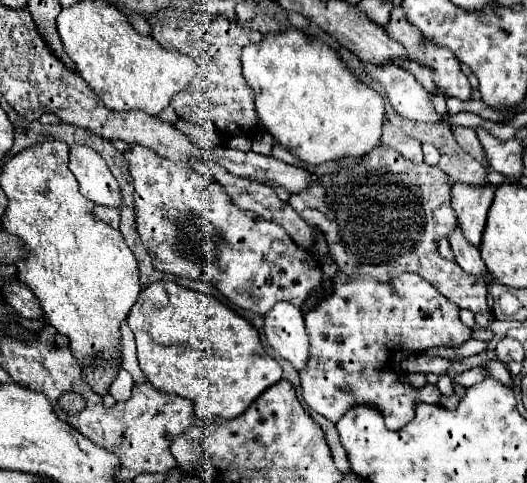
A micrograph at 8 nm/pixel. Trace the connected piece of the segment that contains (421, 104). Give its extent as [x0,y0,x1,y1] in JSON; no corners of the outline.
[361,61,441,121]

